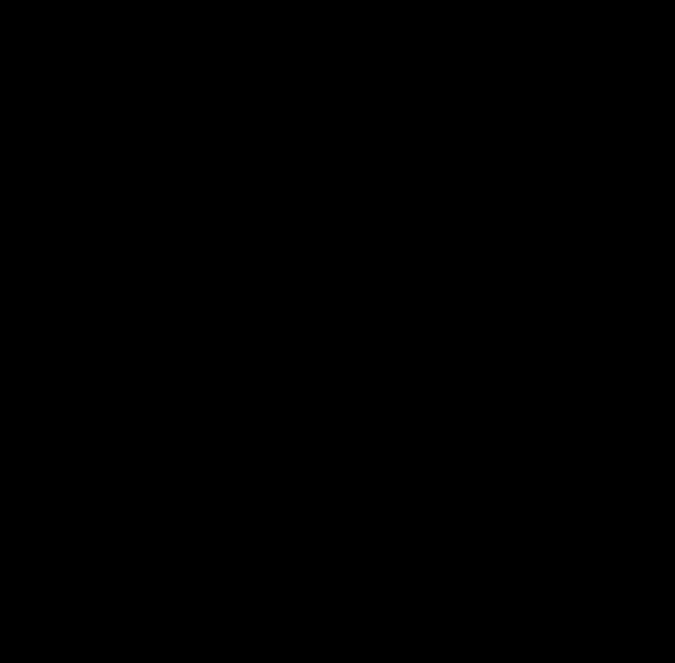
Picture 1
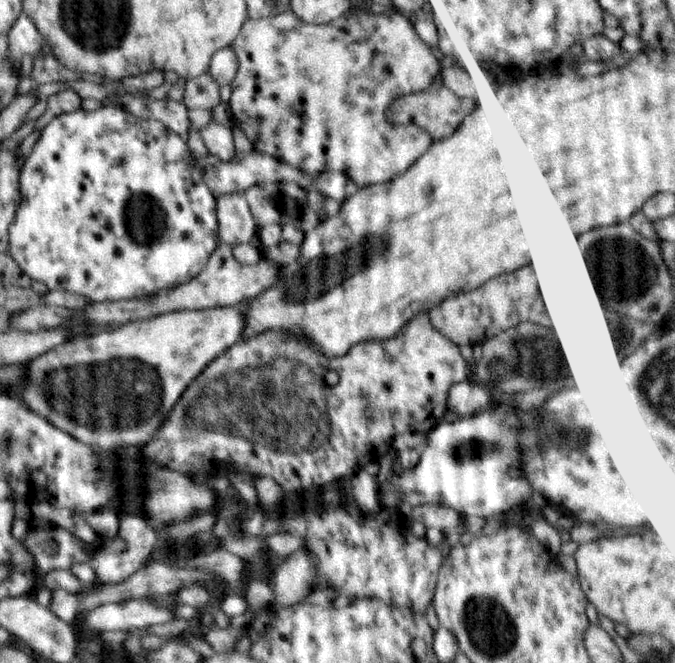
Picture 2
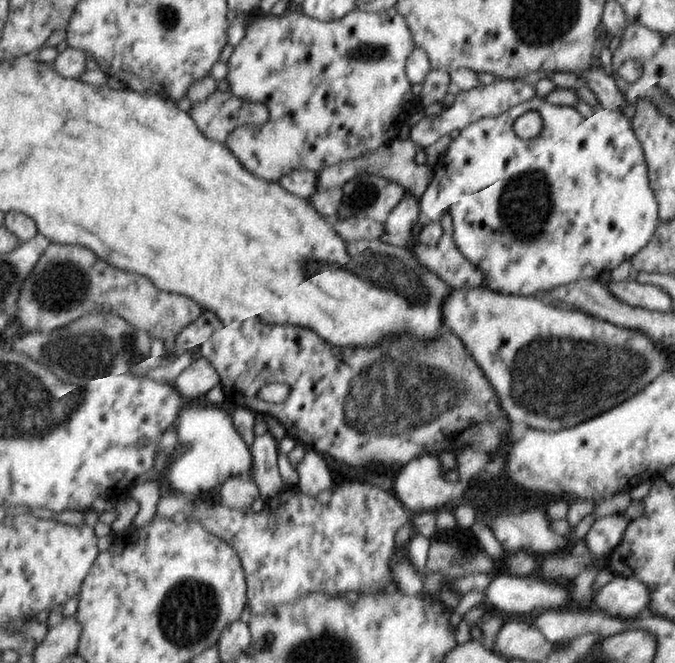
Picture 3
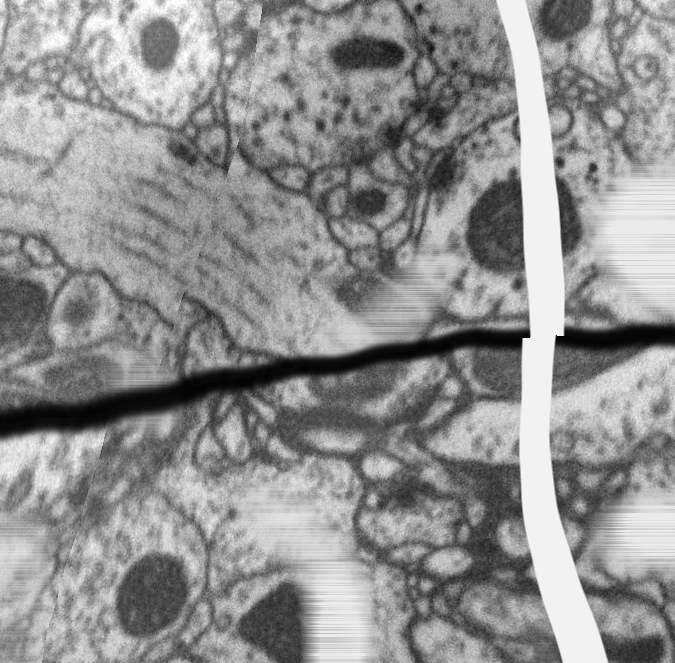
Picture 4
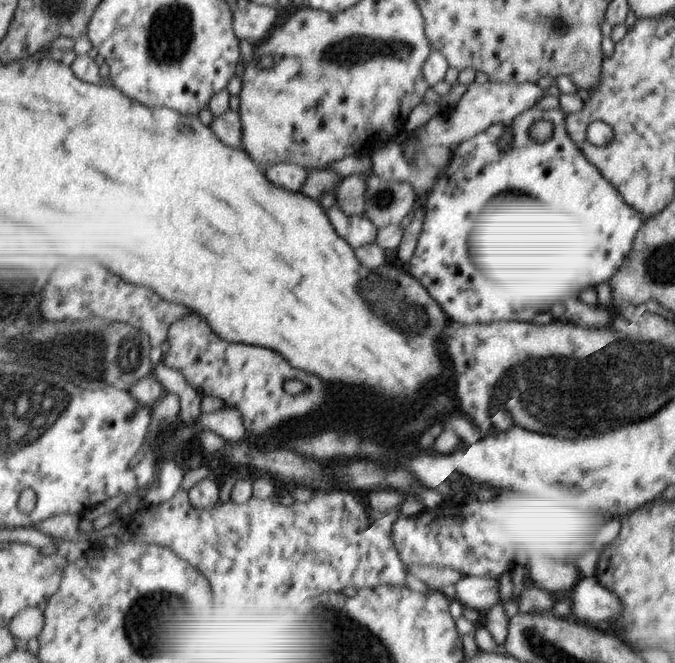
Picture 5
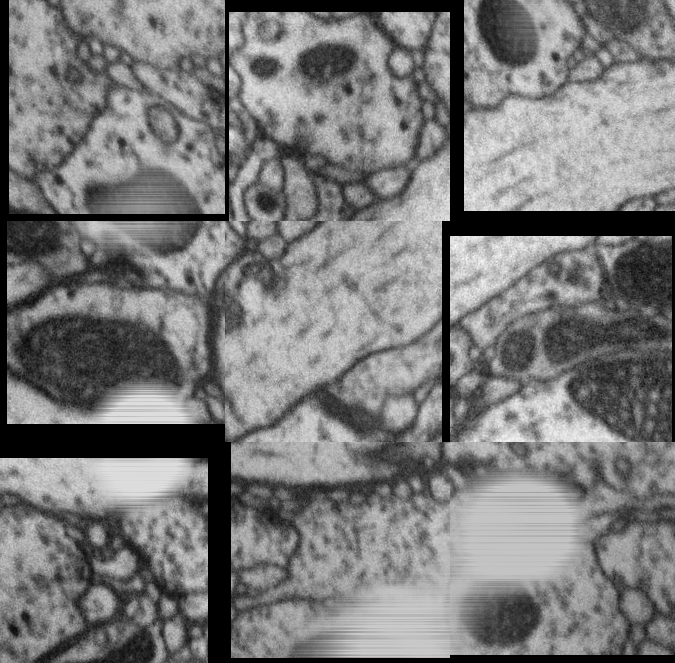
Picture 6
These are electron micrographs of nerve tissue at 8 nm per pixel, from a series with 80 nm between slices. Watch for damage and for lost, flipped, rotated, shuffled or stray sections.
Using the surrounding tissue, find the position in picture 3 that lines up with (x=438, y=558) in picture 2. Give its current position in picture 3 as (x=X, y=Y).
(x=238, y=544)

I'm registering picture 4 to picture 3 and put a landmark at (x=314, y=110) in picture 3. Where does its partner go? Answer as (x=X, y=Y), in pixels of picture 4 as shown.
(x=313, y=109)

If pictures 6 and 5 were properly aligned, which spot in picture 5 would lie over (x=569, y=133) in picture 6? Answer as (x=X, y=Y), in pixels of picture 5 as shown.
(x=109, y=146)

